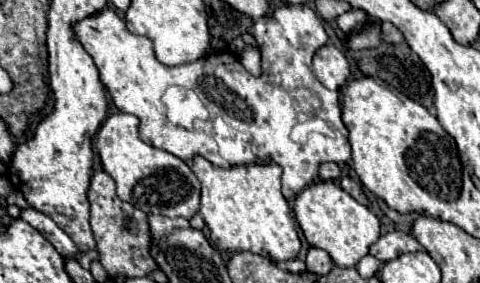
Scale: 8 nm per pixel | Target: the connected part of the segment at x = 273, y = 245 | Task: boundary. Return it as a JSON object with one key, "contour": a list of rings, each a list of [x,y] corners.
{"contour":[[[201,156],[193,158],[193,172],[201,182],[201,216],[209,228],[209,240],[217,250],[225,252],[243,252],[249,250],[253,254],[265,256],[271,262],[285,262],[299,254],[301,240],[297,234],[297,222],[293,210],[281,194],[281,168],[277,164],[247,164],[247,166],[231,166],[219,168],[207,162]]]}

